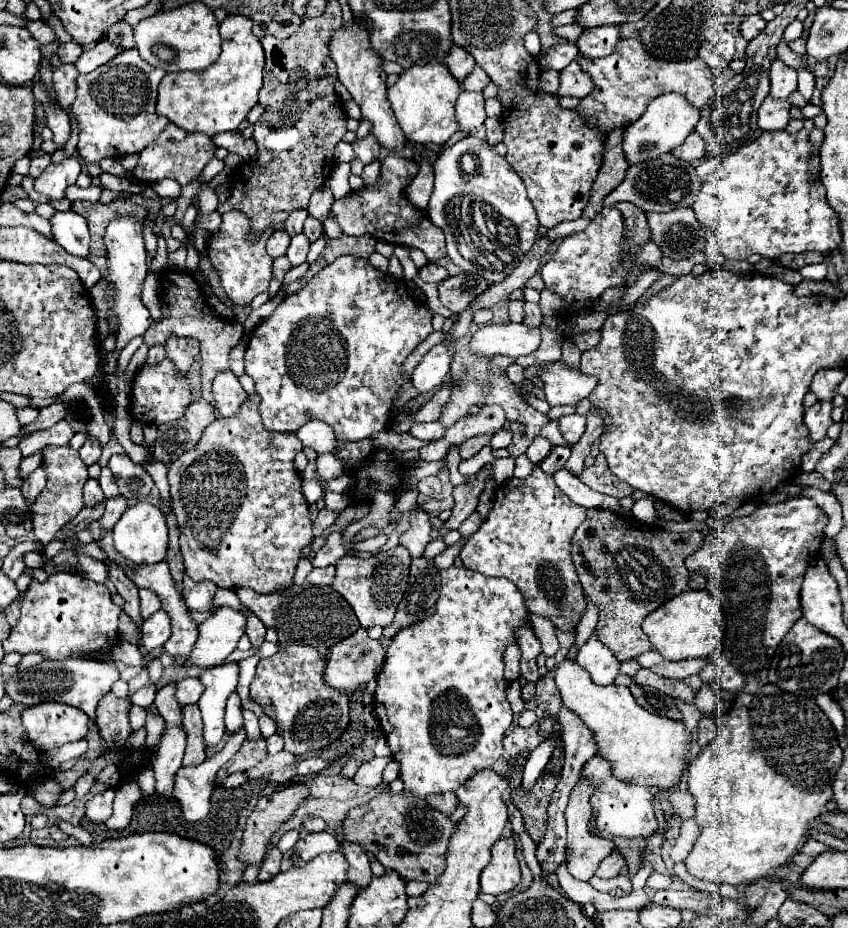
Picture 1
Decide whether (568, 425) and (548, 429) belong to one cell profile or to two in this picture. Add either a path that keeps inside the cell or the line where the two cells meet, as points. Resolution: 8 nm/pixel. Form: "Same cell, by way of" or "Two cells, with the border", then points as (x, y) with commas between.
Two cells, with the border (557, 421), (557, 424), (559, 424), (559, 432), (561, 432), (567, 444), (573, 445)

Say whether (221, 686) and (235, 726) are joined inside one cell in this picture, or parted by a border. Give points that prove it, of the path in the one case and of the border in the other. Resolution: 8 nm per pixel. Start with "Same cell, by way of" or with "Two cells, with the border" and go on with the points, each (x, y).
Two cells, with the border (226, 729), (224, 723), (226, 701), (227, 698), (229, 698), (229, 696), (235, 691)

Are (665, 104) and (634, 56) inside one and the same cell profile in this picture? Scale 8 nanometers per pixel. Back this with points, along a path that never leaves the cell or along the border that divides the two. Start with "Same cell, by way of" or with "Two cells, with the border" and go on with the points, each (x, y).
Two cells, with the border (626, 127), (636, 122), (657, 96), (669, 92), (681, 93), (687, 97), (687, 100), (695, 108), (701, 109)

